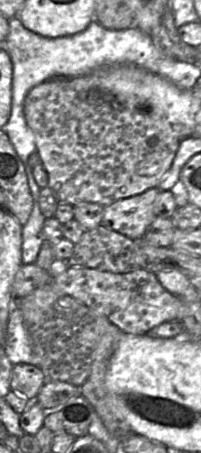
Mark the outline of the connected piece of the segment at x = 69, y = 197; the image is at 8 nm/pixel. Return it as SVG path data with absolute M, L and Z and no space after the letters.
M88 75L72 78L51 78L34 86L26 95L23 104L25 119L35 137L36 151L38 152L41 165L47 172L48 187L50 187L59 201L76 205L80 202L93 202L103 206L112 204L120 199L131 197L144 191L157 187L163 176L171 167L181 138L172 131L168 122L146 110L145 108L129 108L114 98L99 95L96 88L92 88Z

